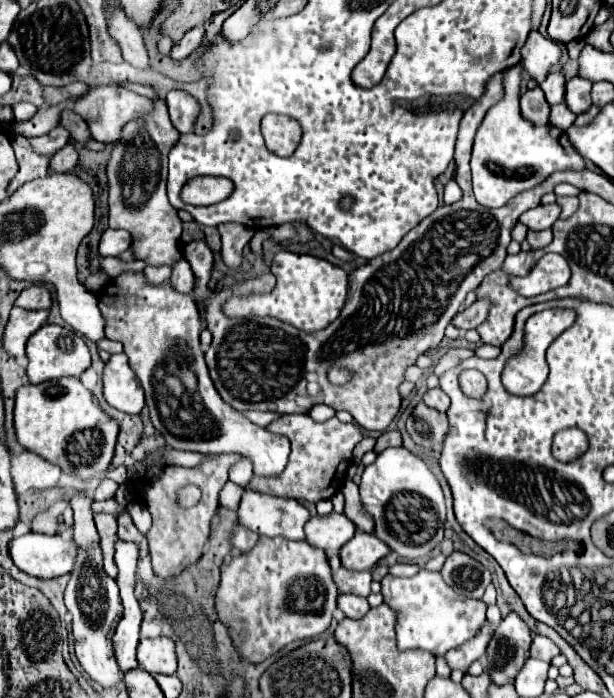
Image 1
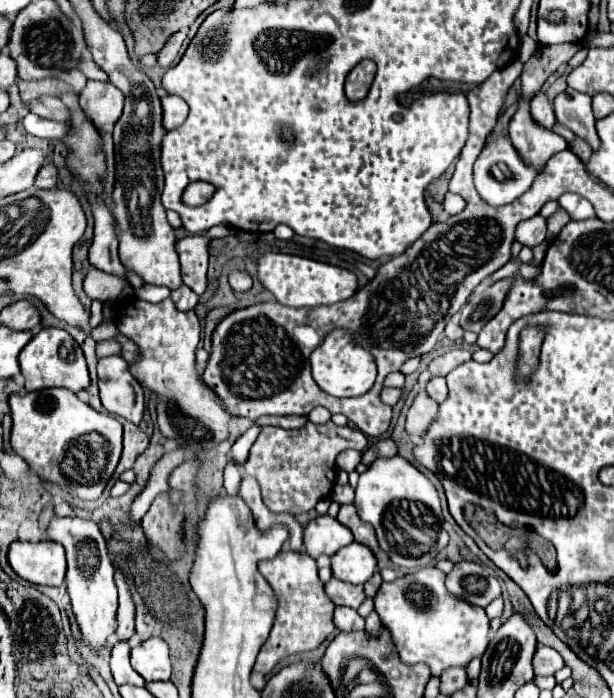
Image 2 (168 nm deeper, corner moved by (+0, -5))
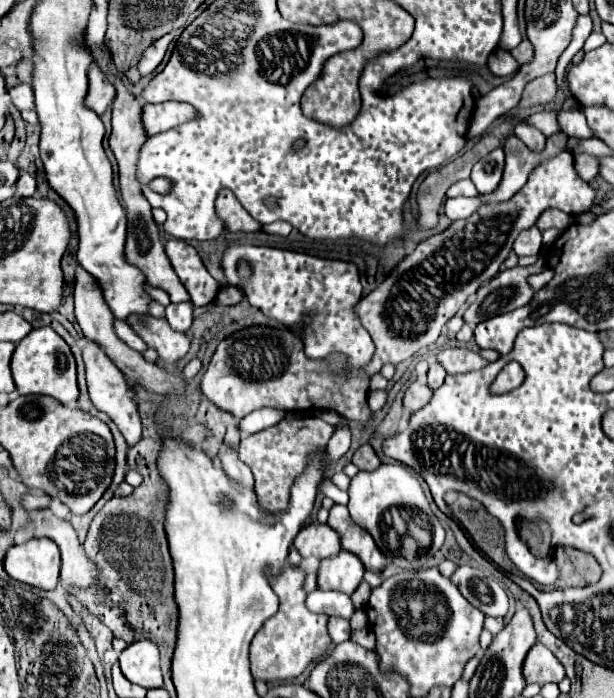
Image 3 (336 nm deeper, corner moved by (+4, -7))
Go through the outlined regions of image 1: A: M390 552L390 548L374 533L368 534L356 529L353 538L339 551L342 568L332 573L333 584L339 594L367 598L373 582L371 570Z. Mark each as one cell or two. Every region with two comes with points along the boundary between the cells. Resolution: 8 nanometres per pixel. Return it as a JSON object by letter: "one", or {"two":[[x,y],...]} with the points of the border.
{"A":{"two":[[342,567],[357,571],[370,571]]}}

